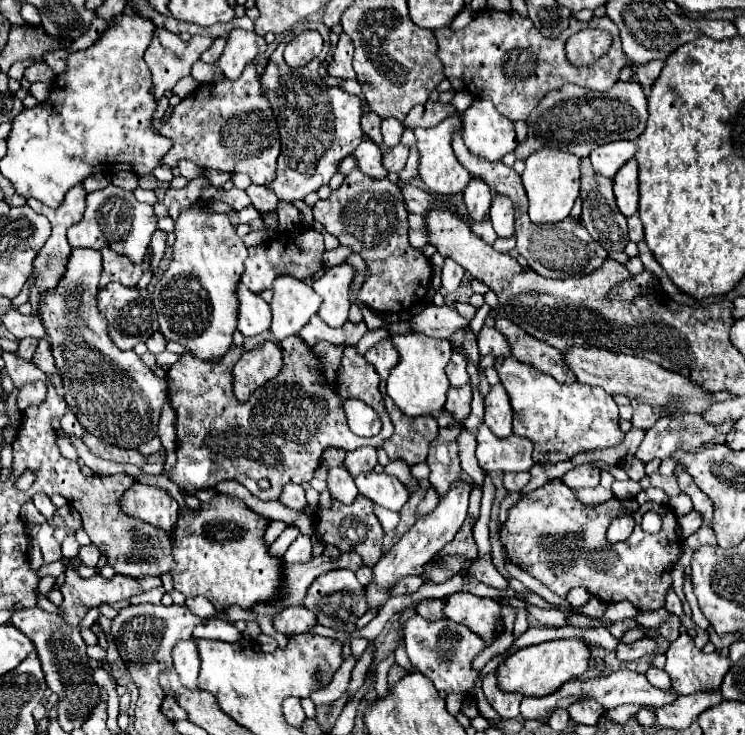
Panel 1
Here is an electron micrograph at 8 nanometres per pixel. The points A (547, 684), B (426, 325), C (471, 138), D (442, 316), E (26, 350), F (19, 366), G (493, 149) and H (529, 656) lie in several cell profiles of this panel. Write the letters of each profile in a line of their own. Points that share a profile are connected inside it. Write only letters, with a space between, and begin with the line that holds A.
A H
B D
C G
E
F

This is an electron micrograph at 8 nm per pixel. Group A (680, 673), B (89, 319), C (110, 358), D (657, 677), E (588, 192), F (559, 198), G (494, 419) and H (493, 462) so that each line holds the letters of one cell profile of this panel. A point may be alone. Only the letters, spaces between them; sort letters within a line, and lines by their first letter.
A
B C
D
E
F
G
H

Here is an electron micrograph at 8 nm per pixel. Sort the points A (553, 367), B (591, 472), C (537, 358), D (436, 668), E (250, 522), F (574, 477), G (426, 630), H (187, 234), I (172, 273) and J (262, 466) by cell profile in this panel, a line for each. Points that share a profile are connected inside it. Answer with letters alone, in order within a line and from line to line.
A C
B F
D G
E
H I
J

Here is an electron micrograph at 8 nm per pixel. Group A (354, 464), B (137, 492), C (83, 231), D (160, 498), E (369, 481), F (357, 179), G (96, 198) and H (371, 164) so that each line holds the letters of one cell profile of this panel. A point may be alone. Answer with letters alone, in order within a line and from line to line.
A
B D
C G
E
F
H

